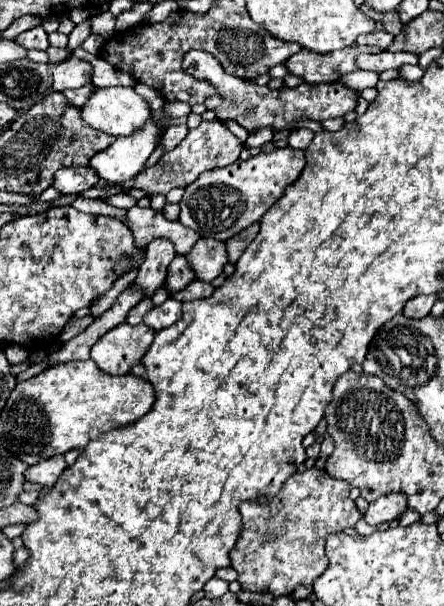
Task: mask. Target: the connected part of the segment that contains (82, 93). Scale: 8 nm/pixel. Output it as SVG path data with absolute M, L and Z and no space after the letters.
M90 82L90 84L86 84L86 86L82 86L82 88L76 88L76 90L64 90L62 94L64 94L74 106L82 108L82 106L90 100L90 96L94 94L94 90L96 90L96 86Z

